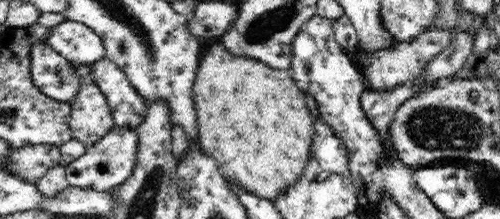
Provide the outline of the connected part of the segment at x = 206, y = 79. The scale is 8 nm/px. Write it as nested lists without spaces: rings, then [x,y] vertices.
[[[218,42],[205,47],[202,53],[194,78],[193,100],[197,111],[200,149],[218,161],[225,178],[236,180],[256,196],[274,201],[284,188],[290,187],[302,176],[310,157],[314,119],[290,70],[270,67],[253,56],[232,54],[224,44]]]

